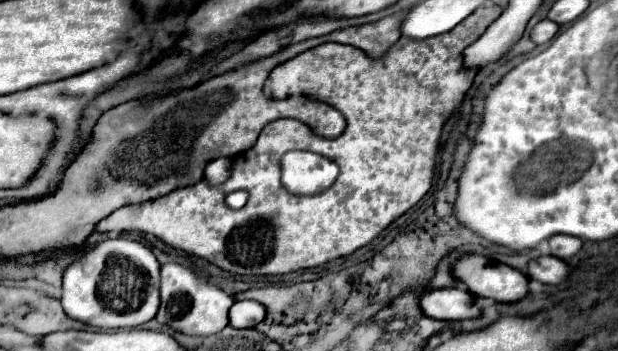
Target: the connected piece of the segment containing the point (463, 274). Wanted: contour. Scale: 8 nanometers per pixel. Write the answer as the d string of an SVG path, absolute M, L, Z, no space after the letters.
M464 255L452 269L454 277L478 297L512 303L524 299L530 291L528 275L504 263L484 265L484 257L478 255Z

